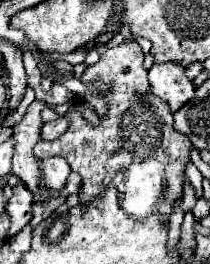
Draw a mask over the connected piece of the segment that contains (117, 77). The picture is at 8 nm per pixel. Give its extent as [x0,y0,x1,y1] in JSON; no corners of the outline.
[35,42,191,222]

